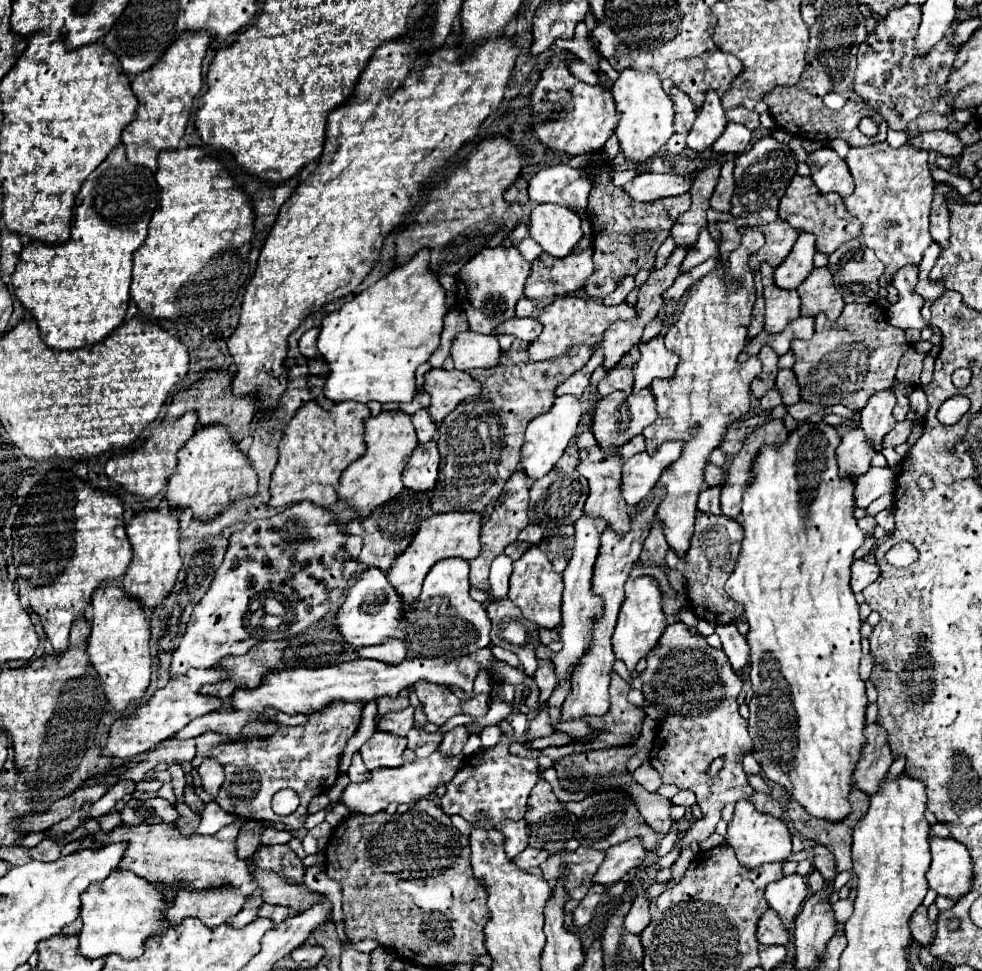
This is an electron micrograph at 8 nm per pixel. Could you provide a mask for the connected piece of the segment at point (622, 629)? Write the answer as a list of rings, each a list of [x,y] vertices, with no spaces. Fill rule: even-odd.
[[[648,575],[626,581],[626,599],[620,607],[618,623],[616,623],[616,629],[612,635],[612,645],[614,645],[616,657],[626,663],[628,671],[632,671],[636,667],[636,663],[642,657],[646,657],[646,653],[656,645],[656,641],[664,633],[666,625],[668,623],[666,623],[666,615],[662,611],[662,593],[660,593],[658,581]]]

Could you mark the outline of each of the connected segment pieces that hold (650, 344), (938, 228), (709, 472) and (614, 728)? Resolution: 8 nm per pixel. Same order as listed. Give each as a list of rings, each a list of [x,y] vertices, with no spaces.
[[[656,335],[654,339],[640,343],[640,359],[634,363],[634,393],[644,387],[650,387],[652,379],[674,377],[678,365],[678,355],[674,355],[664,345],[664,337]]]
[[[936,185],[936,191],[938,193],[934,193],[932,211],[930,211],[930,235],[940,247],[946,247],[948,237],[950,237],[950,231],[948,231],[948,215],[950,213],[948,213],[946,205],[942,203],[942,195],[948,193],[948,187],[946,185]]]
[[[706,463],[706,475],[704,475],[704,479],[706,479],[706,485],[708,487],[714,487],[714,485],[722,485],[724,483],[724,473],[722,473],[722,469],[720,467],[716,467],[714,463]]]
[[[612,671],[612,681],[610,681],[610,713],[602,717],[584,717],[584,721],[596,731],[596,733],[632,733],[634,739],[630,745],[640,735],[640,725],[644,711],[638,707],[630,705],[626,701],[626,695],[630,691],[628,681],[624,681],[616,671]]]

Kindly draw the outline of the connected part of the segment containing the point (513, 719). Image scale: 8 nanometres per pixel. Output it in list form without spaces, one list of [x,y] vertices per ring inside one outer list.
[[[510,713],[506,717],[506,721],[514,727],[516,731],[516,739],[518,743],[524,743],[526,741],[526,727],[528,727],[528,717],[524,713]]]

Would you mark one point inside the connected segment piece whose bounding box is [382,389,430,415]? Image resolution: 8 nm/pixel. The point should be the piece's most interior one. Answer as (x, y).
(421, 400)

